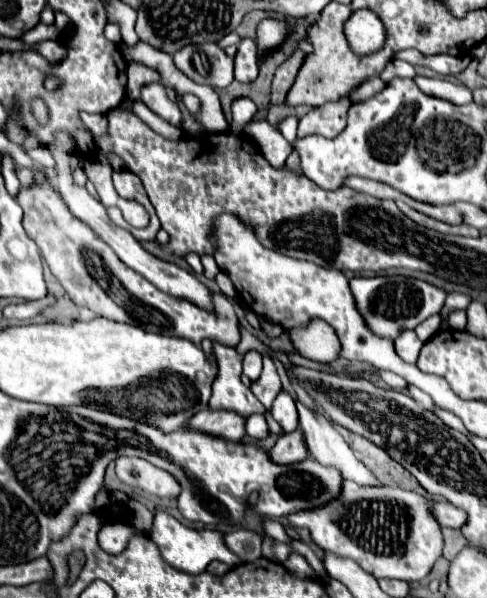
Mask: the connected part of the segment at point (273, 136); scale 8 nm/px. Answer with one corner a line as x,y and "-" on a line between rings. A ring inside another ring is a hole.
266,120
248,122
244,126
244,134
254,136
258,140
262,154
266,156
266,160
272,166
284,166
286,164
286,158
292,152
292,144
286,142
284,136
274,126
270,126

